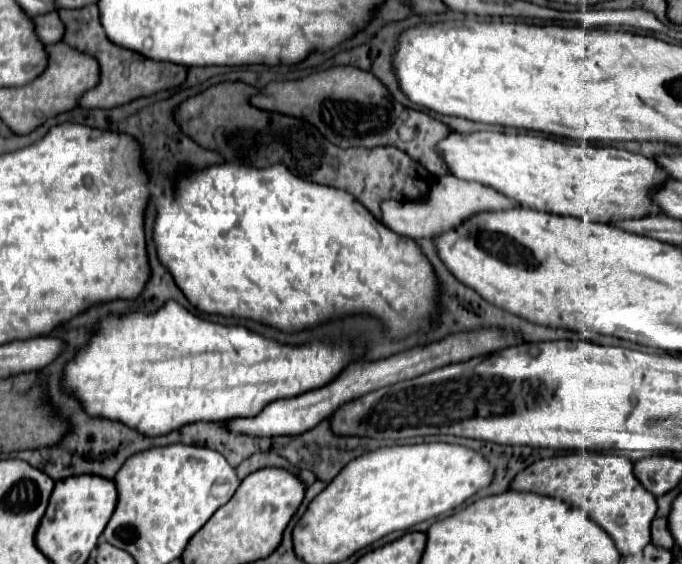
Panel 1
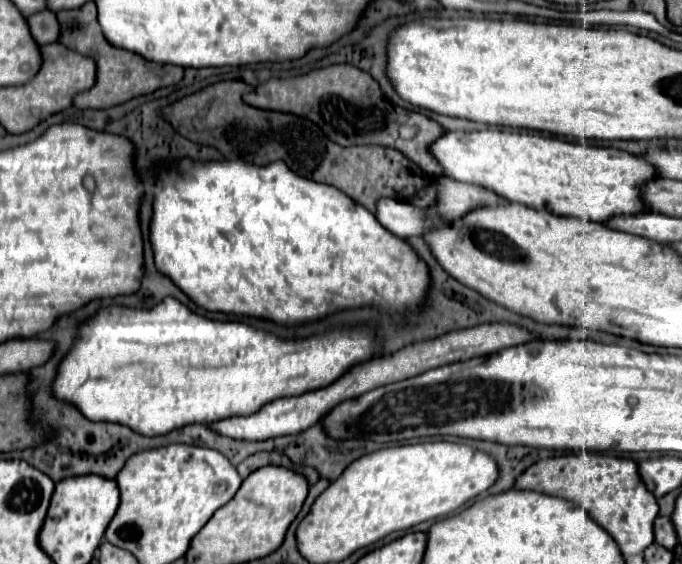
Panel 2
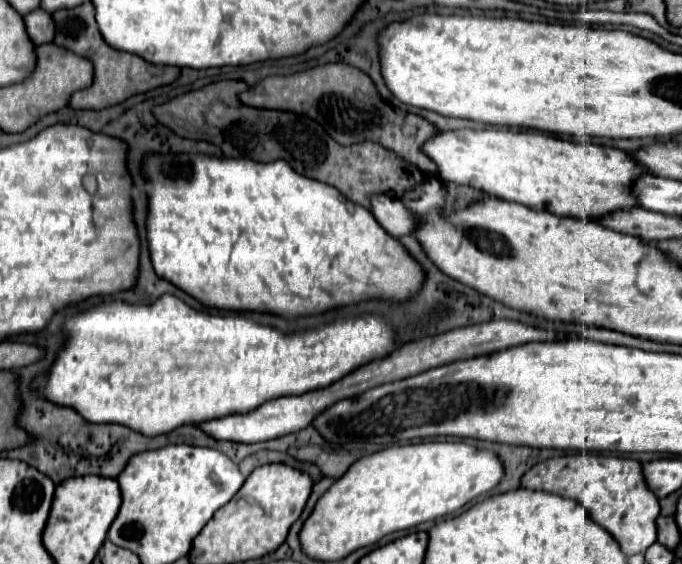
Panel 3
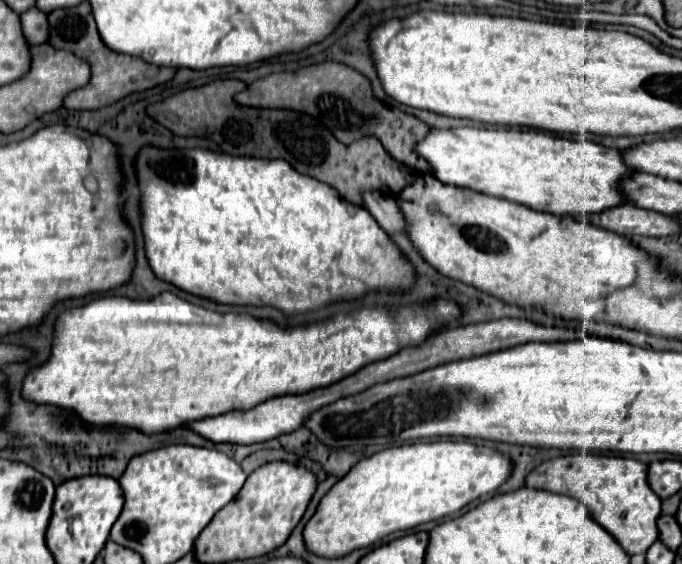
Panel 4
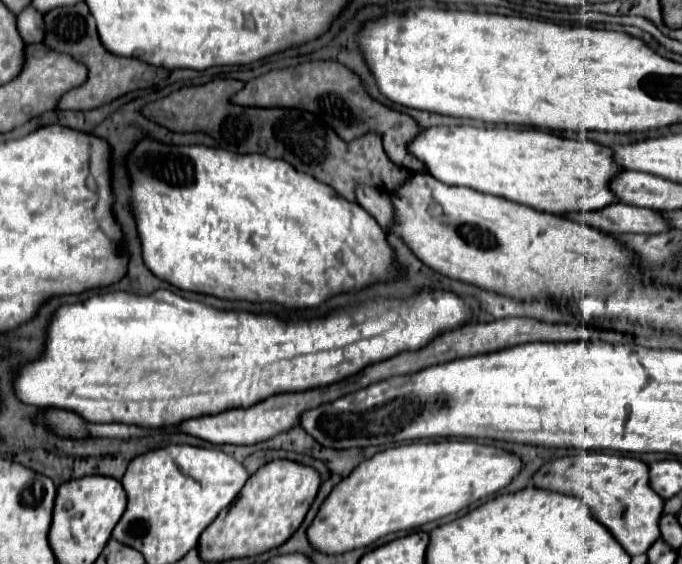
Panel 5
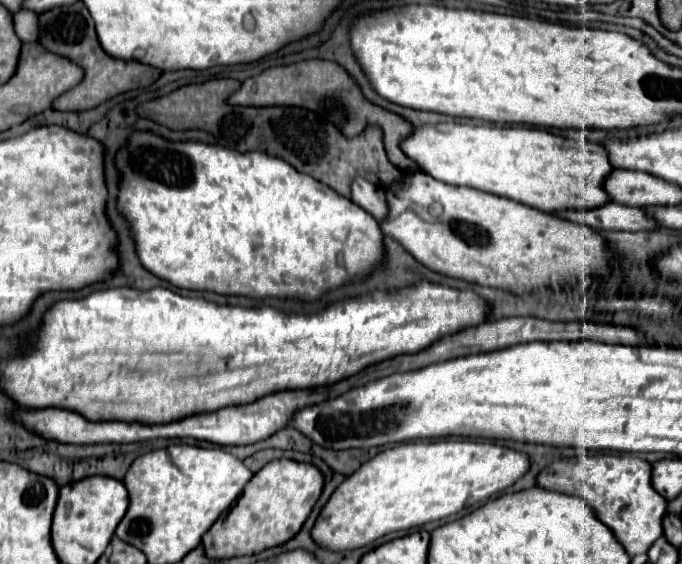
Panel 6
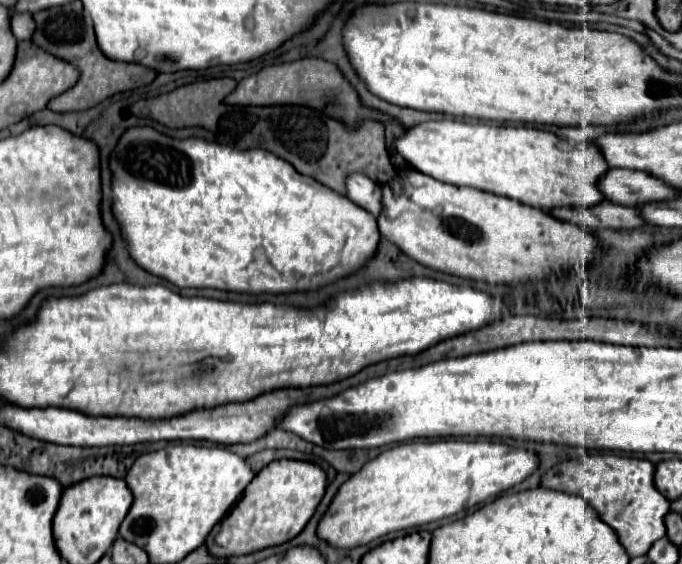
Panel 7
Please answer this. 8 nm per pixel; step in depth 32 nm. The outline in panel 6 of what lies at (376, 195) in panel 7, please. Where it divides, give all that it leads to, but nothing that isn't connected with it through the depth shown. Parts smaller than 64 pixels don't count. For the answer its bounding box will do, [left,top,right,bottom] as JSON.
[352,178,388,222]

